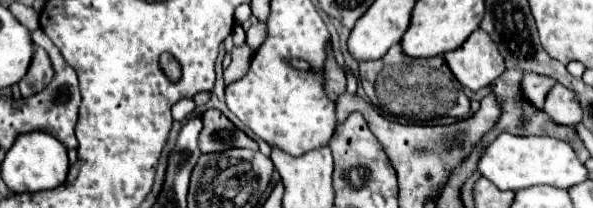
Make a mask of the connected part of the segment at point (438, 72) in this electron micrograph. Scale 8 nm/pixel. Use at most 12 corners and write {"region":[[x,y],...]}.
{"region":[[401,44],[361,62],[385,116],[467,118],[469,98],[443,56]]}

